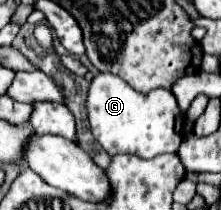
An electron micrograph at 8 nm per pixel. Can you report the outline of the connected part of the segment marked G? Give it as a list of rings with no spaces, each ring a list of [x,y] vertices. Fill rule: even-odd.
[[[104,75],[100,81],[98,81],[98,77],[94,77],[92,83],[90,83],[86,107],[88,107],[92,135],[98,139],[98,143],[110,155],[130,153],[130,155],[138,155],[138,157],[144,157],[144,159],[152,159],[152,157],[158,157],[158,155],[164,155],[164,153],[176,153],[176,149],[180,147],[180,141],[182,141],[182,135],[184,135],[184,129],[182,129],[184,121],[180,117],[178,103],[168,89],[154,89],[154,91],[144,95],[144,93],[132,89],[126,81],[122,81],[116,75]]]

